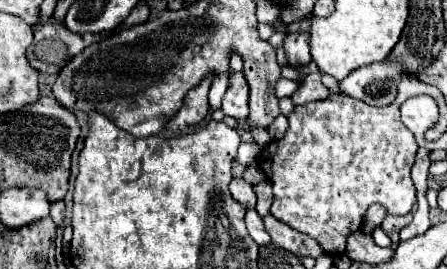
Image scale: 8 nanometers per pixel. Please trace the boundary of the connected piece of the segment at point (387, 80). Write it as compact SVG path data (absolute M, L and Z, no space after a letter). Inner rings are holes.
M384 59L380 63L370 63L368 67L352 71L352 75L348 75L348 79L340 81L340 87L342 87L342 93L346 93L346 95L352 95L374 107L384 107L384 105L392 103L398 81L406 73L408 71L404 71L404 67L400 67L400 63L388 63L388 59ZM376 85L386 85L384 93L378 95L382 99L376 99Z

